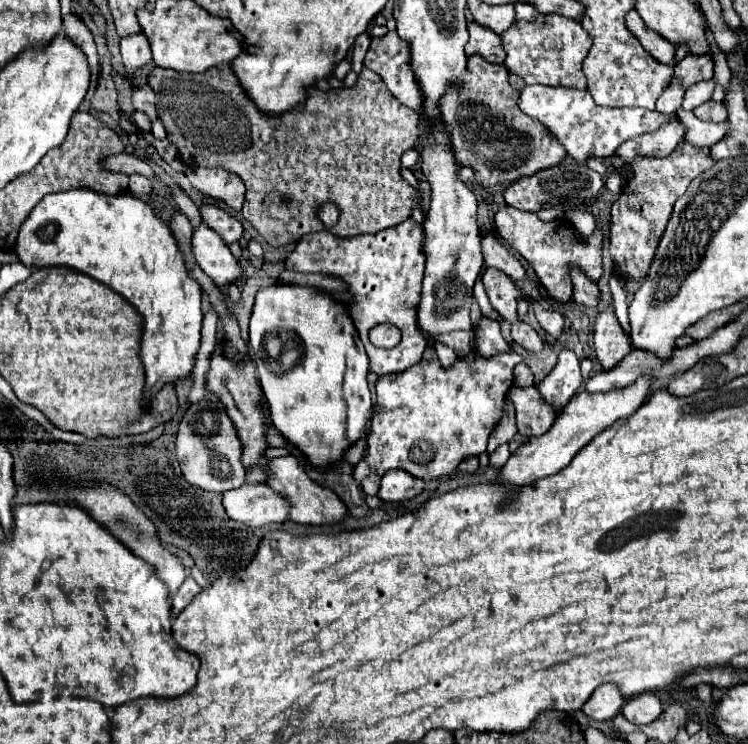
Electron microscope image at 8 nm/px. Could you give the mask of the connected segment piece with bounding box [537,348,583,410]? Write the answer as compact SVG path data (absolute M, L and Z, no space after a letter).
M563 348L557 360L557 368L553 368L537 388L545 396L545 400L551 402L555 410L559 410L579 390L581 382L583 376L579 370L579 358L575 356L575 352Z

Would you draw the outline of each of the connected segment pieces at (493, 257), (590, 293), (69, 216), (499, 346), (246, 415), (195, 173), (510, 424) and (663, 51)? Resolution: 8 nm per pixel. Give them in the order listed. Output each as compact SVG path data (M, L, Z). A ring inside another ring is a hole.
M491 234L483 236L481 246L483 246L483 258L485 258L487 266L505 272L513 280L525 280L527 278L523 264L495 236L491 236Z
M571 266L569 270L571 274L571 282L573 282L573 300L577 300L579 304L585 306L597 306L599 300L599 288L593 280L589 280L583 270L579 270L579 266Z
M69 190L47 194L29 218L21 224L15 252L19 260L27 268L45 268L45 266L67 266L77 272L83 272L97 282L119 292L125 300L129 300L139 314L143 316L143 338L141 338L141 360L147 374L145 390L147 394L155 394L163 384L177 382L181 378L191 376L193 358L199 348L201 338L201 288L187 274L183 256L177 248L177 240L169 226L153 212L149 204L143 200L121 194L113 198L105 198L103 194L93 194L93 190Z
M481 316L479 324L473 326L473 334L475 334L477 352L481 352L487 358L491 358L493 354L499 354L499 352L512 350L510 346L507 346L505 338L501 336L499 322L495 322L495 320L487 318L487 316Z
M215 350L213 356L211 356L211 370L207 374L207 390L219 394L229 418L233 420L233 424L237 428L237 434L239 434L239 438L245 446L243 466L249 468L251 464L263 464L265 472L269 472L267 460L263 458L263 450L267 448L267 444L265 444L265 412L261 408L263 392L261 392L261 386L259 386L259 380L257 380L255 364L247 362L243 368L239 368L233 362L225 360L221 350Z
M199 166L195 170L187 170L187 178L199 192L211 198L225 200L225 204L229 204L233 210L241 210L245 184L241 182L241 178L237 178L237 174L229 174L229 170L225 172L221 168Z
M507 398L507 402L505 402L505 410L503 410L503 416L501 416L501 422L495 426L495 430L493 430L493 434L491 434L491 438L489 438L489 446L487 446L487 452L491 454L499 444L503 444L503 442L509 442L513 436L517 434L517 424L515 424L515 410L513 410L513 404L509 402L509 398Z
M631 10L631 12L627 14L627 28L629 28L629 32L641 42L641 46L643 46L653 58L657 58L657 60L663 62L663 64L675 66L675 62L673 62L673 44L671 44L669 40L657 36L653 30L649 30L649 28L645 26L645 22L641 22L641 16L639 16L635 10Z

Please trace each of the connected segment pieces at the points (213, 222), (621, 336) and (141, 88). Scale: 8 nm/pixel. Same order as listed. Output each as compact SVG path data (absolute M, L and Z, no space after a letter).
M201 204L199 212L201 212L205 226L213 228L227 244L231 244L243 236L241 222L237 218L233 218L231 214L227 214L225 210L221 210L213 204Z
M607 306L603 312L599 312L593 332L595 332L595 352L605 370L613 368L631 350L629 336L621 328L613 306Z
M139 84L137 90L133 90L133 106L141 112L145 112L151 120L157 120L157 106L155 106L155 94L147 84Z

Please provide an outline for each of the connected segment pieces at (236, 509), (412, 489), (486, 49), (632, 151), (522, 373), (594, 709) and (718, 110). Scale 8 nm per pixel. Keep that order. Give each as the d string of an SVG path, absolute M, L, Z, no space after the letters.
M245 484L237 490L227 490L223 494L223 506L229 518L251 528L283 522L289 516L289 500L267 484Z
M387 470L381 476L381 486L377 496L383 502L401 502L417 496L423 490L423 482L419 478L413 478L405 470Z
M469 22L469 44L465 46L467 56L473 54L481 54L485 60L495 62L495 64L503 64L505 60L505 50L501 46L501 38L499 34L495 34L493 30L479 26L475 22Z
M669 122L661 126L661 130L657 132L643 134L623 142L623 146L619 146L617 150L617 156L625 162L633 162L633 158L645 158L645 156L665 158L679 146L683 134L685 126L681 122Z
M523 364L515 366L515 384L517 386L533 386L533 374L527 366L523 366Z
M603 684L591 694L591 698L585 702L581 712L595 722L605 722L605 720L617 716L621 712L623 704L625 704L625 698L619 694L617 686Z
M705 102L701 106L697 106L693 110L693 114L699 118L699 120L705 120L705 122L723 122L727 118L727 108L723 102Z

